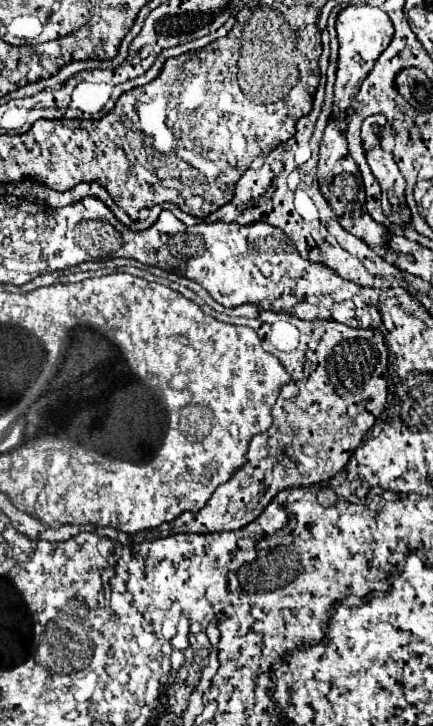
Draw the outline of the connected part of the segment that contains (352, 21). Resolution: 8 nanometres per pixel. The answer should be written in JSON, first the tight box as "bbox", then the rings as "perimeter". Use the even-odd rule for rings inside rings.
{"bbox":[335,6,393,90],"perimeter":[[[347,6],[337,16],[337,34],[339,34],[339,68],[335,90],[357,90],[365,80],[365,76],[371,72],[381,52],[393,40],[393,22],[381,8]]]}

